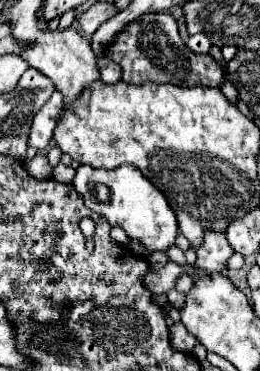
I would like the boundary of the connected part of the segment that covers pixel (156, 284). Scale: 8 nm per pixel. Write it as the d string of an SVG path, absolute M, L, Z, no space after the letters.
M168 262L162 270L150 270L144 278L146 286L150 292L154 294L166 294L170 290L174 290L176 286L176 278L180 278L182 274L186 274L184 268L180 268L174 262Z

